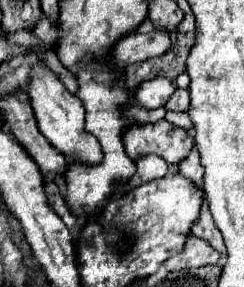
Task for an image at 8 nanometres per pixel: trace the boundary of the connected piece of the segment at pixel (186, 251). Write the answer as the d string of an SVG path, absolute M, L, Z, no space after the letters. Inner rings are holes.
M188 234L188 240L182 252L168 258L164 266L168 270L182 270L182 268L198 268L204 264L218 264L218 260L220 260L220 254L206 240L200 240L198 236Z

